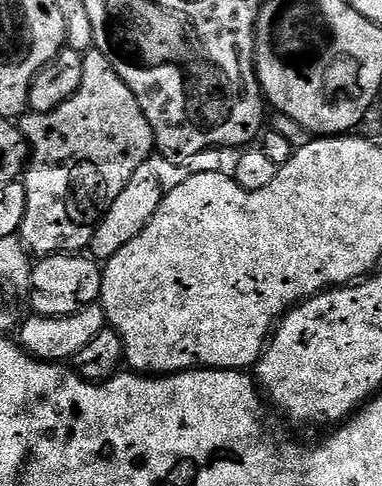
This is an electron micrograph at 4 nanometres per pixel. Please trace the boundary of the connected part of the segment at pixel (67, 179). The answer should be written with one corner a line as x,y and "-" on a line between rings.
94,47
83,54
81,85
65,103
48,113
28,112
18,122
27,140
29,156
21,180
25,191
25,219
18,231
18,238
28,253
36,258
54,253
83,253
95,234
95,226
103,218
107,208
121,195
125,183
129,183
137,167
148,164
150,153
156,152
153,127
141,111
133,91
113,71
113,63

